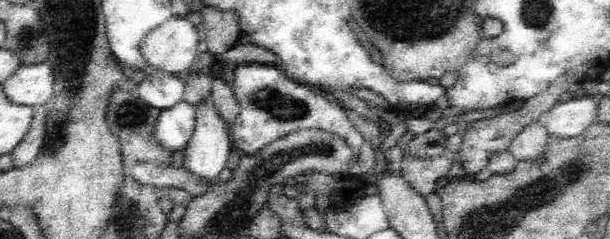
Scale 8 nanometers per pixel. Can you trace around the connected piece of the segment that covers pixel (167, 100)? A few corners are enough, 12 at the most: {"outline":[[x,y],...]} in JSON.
{"outline":[[166,71],[138,83],[139,96],[155,108],[182,100],[183,76]]}

